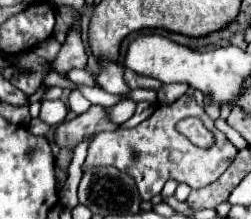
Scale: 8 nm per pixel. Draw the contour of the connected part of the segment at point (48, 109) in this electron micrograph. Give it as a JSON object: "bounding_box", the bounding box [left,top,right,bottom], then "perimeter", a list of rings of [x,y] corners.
{"bounding_box":[40,99,68,127],"perimeter":[[[62,99],[56,101],[42,101],[42,109],[40,109],[40,119],[44,123],[48,123],[50,127],[56,127],[60,121],[64,121],[68,109],[62,103]]]}

